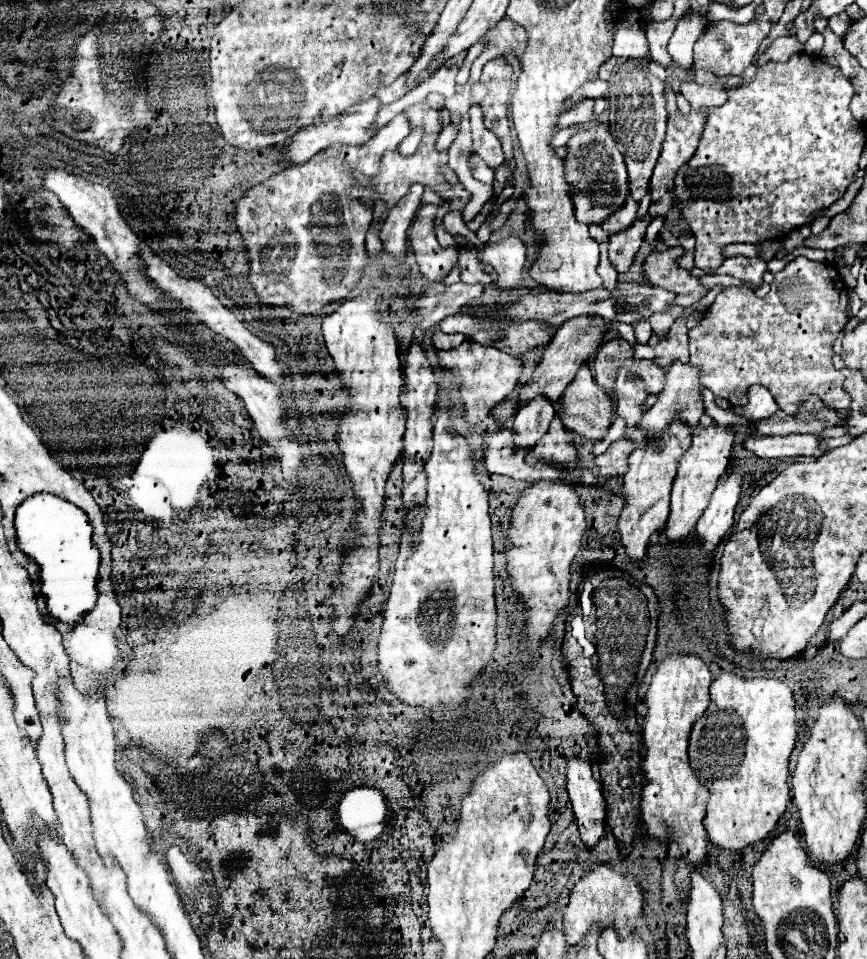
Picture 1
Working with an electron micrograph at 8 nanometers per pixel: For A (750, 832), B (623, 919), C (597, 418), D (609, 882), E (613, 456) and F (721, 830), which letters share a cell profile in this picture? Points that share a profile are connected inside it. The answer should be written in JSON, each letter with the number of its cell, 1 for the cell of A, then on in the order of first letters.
{"A":1,"B":2,"C":3,"D":2,"E":4,"F":1}

